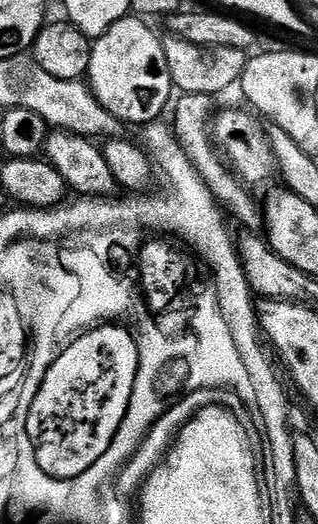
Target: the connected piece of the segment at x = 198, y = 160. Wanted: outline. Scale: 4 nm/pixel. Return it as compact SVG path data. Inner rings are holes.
M184 93L177 98L174 109L174 130L182 150L186 152L190 162L200 171L200 175L214 192L218 204L223 206L231 218L234 217L243 225L243 230L261 234L264 229L264 213L254 202L254 197L249 188L240 180L238 174L226 164L221 152L216 148L212 136L212 118L215 116L215 98L208 93ZM178 101L178 106L177 105ZM234 216L234 217L233 217Z

